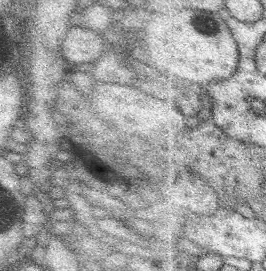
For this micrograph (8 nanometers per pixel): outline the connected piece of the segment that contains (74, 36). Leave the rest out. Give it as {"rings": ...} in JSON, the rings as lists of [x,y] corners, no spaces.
{"rings":[[[72,26],[62,40],[61,50],[64,61],[69,68],[80,66],[80,63],[96,61],[102,55],[104,35],[90,31],[83,26]]]}

